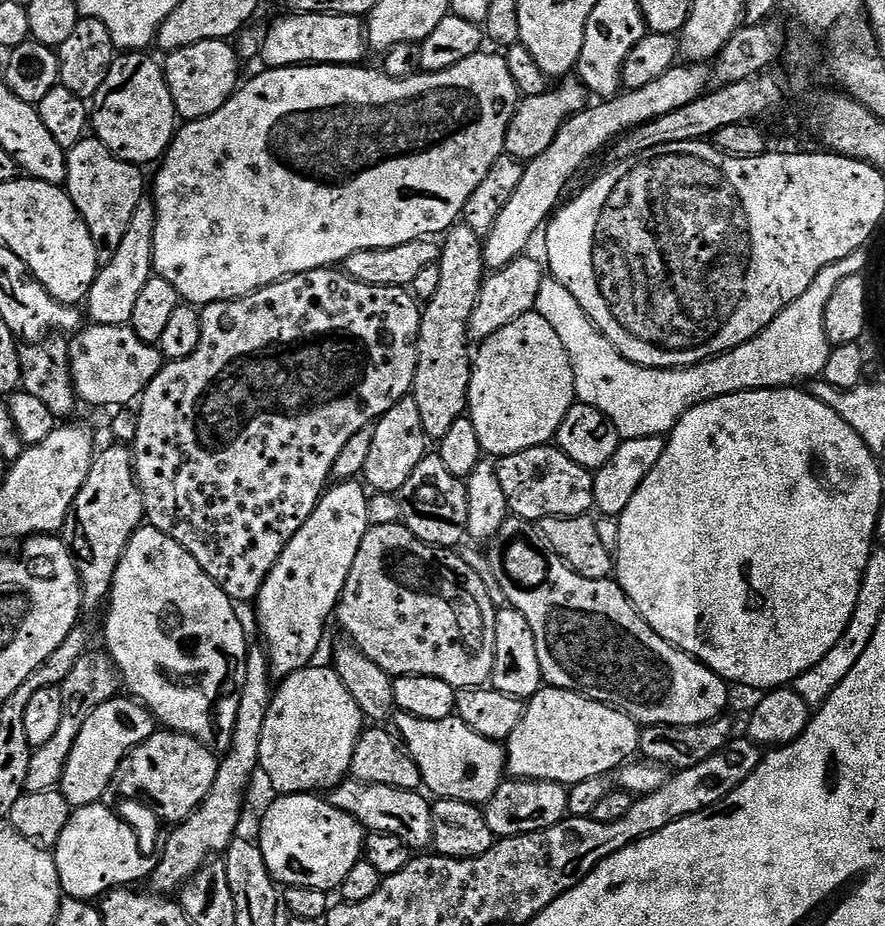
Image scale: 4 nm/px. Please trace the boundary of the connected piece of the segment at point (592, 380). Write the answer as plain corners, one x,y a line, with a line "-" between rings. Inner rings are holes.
863,251
852,252
846,258
818,270
818,278
810,282
810,290
802,294
786,310
782,310
754,338
750,338
742,346
738,346
729,352
723,352
720,356
714,356
711,360
701,360
698,364
691,364
688,368
643,368
626,358
603,334
594,326
594,322
578,306
578,298
562,286
562,282
546,278
538,290
535,311
550,326
554,326
554,334
562,338
562,346
566,346
566,354
572,363
574,370
574,386
576,387
576,398
579,403
589,404
598,409
616,427
618,434
625,440
650,438
651,436
667,437
672,427
689,412
694,406
698,406
707,400
713,400
719,396
729,396
735,392
749,392
759,388
783,388
785,386
796,386
805,380
811,382
823,377
826,370
826,358
830,358
833,345
829,344
824,333
824,311
826,302
830,302
830,294
834,294
834,286
842,282
842,278
859,276
865,270

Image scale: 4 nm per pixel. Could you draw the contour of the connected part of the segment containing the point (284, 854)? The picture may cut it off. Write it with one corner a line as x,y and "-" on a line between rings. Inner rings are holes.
277,795
275,799
260,820
258,835
262,858
266,858
266,866
273,880
280,886
310,886
323,892
339,889
346,874
350,874
352,867
362,858
365,829
361,828
353,816
342,814
342,810
334,810
334,806
330,806
327,799
319,795

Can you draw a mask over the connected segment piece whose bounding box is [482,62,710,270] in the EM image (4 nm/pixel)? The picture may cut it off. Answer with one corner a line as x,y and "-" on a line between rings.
680,62
670,70
666,70
666,74
662,74
662,78
654,78
654,82
641,86
639,90
621,91
615,96
609,96
593,103
580,112
575,112
560,127
554,142
550,142
550,146
546,146
546,150
542,150
542,154
538,154
538,158
529,160
524,164
522,182
518,182
514,195
510,198
510,202
506,202
502,214
498,214
498,222
494,222
494,226
488,231
488,235
483,237
485,269
499,270
505,268
510,262
514,262
518,257
525,255
529,251
528,243
535,238
536,231
538,231
538,236
541,229
547,225
550,217
561,203
562,197
560,195
567,190
568,183
575,178
576,171
583,164
588,163
604,147
605,151
609,145
619,140
625,132
630,132
632,129
650,122
654,118
662,118
662,114
670,114
670,110
678,110
682,106
690,106
690,102
694,102
698,97
704,95
705,92
709,91
709,88
710,68
708,64

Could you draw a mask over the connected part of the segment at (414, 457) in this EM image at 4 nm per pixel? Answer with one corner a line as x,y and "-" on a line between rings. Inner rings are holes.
411,398
399,400
393,408
386,410
384,416
375,421
372,433
374,442
370,442
370,455
366,457
363,479
373,493
399,493
400,488
406,486
406,478
414,474
414,466
422,462
430,447
429,438
422,426
422,414
418,414
418,402

